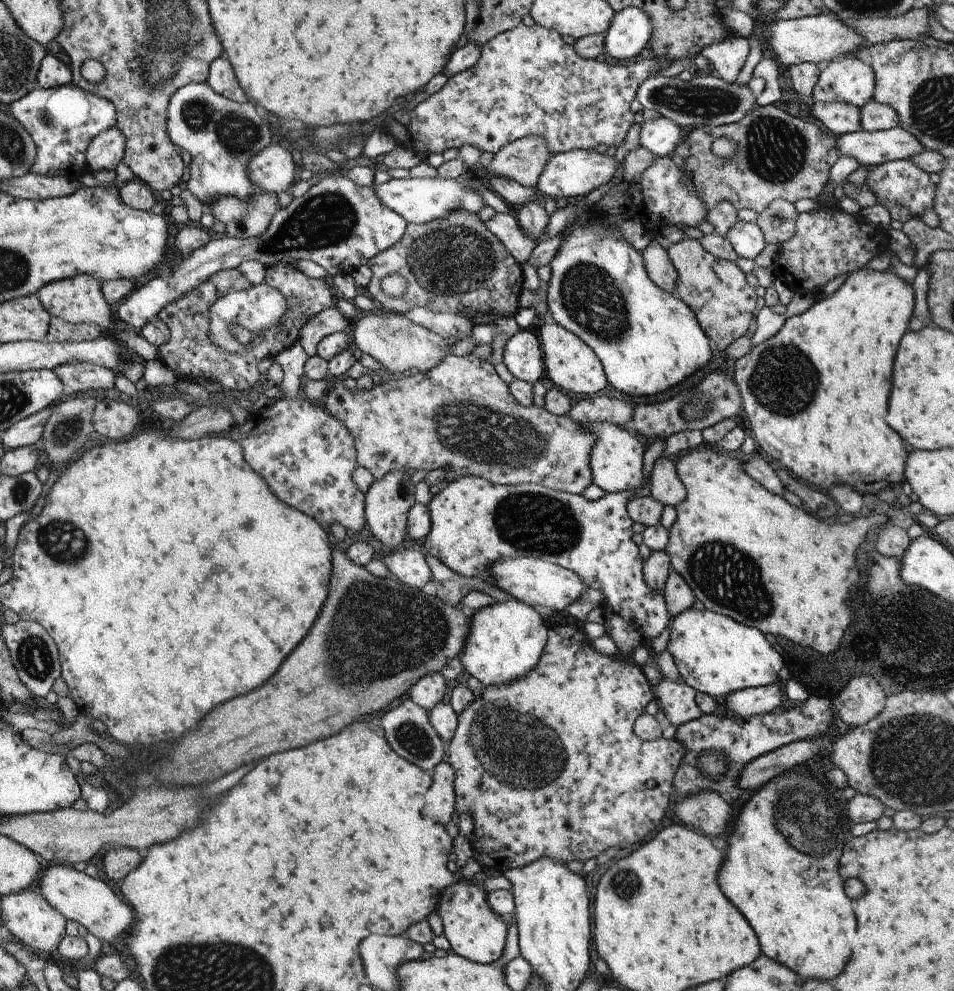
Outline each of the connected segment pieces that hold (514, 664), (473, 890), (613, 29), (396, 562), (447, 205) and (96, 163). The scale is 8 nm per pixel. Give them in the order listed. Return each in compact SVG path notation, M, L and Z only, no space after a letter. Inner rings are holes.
M516 599L494 600L469 617L469 633L459 659L463 668L484 686L515 681L538 664L547 643L548 629L546 620L533 606Z
M472 882L456 883L441 892L436 907L436 913L442 918L444 936L451 944L451 952L485 965L496 962L503 955L508 930L506 919L499 917L487 903L487 894Z
M628 7L615 13L605 32L604 52L614 60L636 58L650 40L651 20L638 7Z
M400 548L397 551L384 552L382 561L396 580L412 588L421 589L433 580L425 554L420 550Z
M440 176L431 179L409 177L406 179L391 178L384 184L372 186L379 202L402 216L408 224L424 224L431 220L444 218L457 210L478 214L486 204L476 191L467 186L467 182L466 176L458 179L443 179Z
M114 126L100 132L85 152L86 162L93 174L100 170L116 170L125 153L125 136Z

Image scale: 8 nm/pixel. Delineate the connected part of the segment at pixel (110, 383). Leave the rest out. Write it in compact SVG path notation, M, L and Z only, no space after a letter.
M72 361L53 371L65 386L66 396L87 390L110 390L115 387L117 379L111 369L86 361Z

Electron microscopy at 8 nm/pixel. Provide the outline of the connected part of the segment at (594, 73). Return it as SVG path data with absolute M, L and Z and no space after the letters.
M522 21L518 26L513 29L507 30L497 34L494 38L491 38L488 42L485 42L481 46L481 55L479 56L478 62L472 66L471 69L459 72L453 77L450 77L446 84L433 95L424 99L422 102L416 104L416 106L410 106L408 110L406 108L401 109L395 114L392 114L392 127L386 126L386 132L391 132L395 138L400 138L402 134L402 142L406 138L406 132L410 136L410 149L415 151L417 154L427 156L432 152L443 153L448 148L460 148L465 144L470 144L474 148L478 148L481 152L492 152L496 154L502 147L510 144L512 141L518 140L519 138L535 134L543 136L547 140L549 146L549 152L563 153L574 149L596 149L599 144L606 144L606 146L617 146L617 148L624 142L628 130L633 125L634 113L630 111L630 103L636 98L637 90L640 85L650 76L652 72L658 70L660 67L660 60L658 58L646 58L640 60L640 62L634 62L630 66L626 64L608 64L608 62L598 62L596 59L584 59L578 56L578 53L574 50L574 47L569 44L565 44L562 41L562 35L558 34L555 30L541 27L540 25L534 25L532 27L525 26Z

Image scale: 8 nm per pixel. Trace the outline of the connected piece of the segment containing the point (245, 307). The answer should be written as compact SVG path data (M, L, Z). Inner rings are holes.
M264 282L247 290L232 291L217 298L208 308L209 328L206 336L218 348L234 355L246 355L250 349L239 343L230 333L232 324L253 332L256 338L272 327L278 327L287 312L287 298L276 288Z

